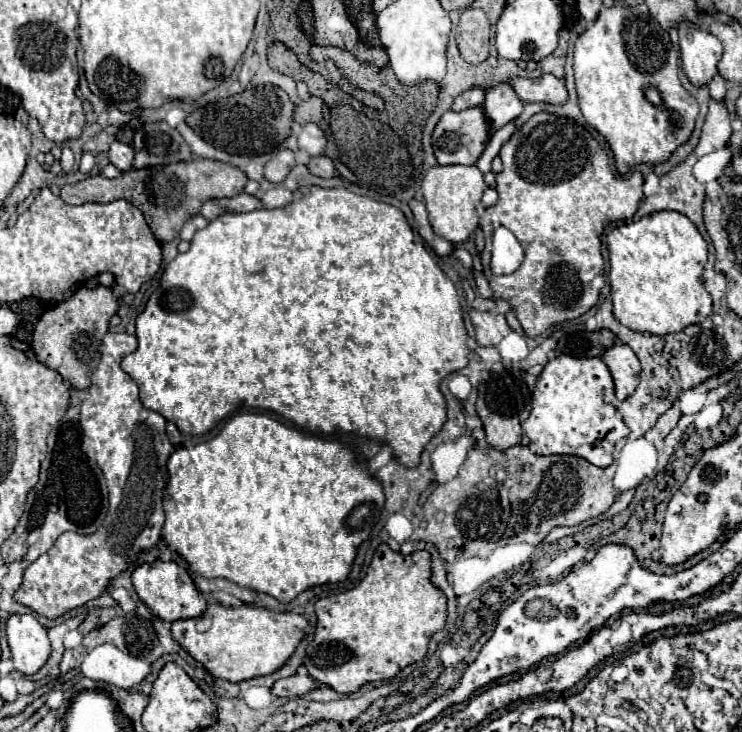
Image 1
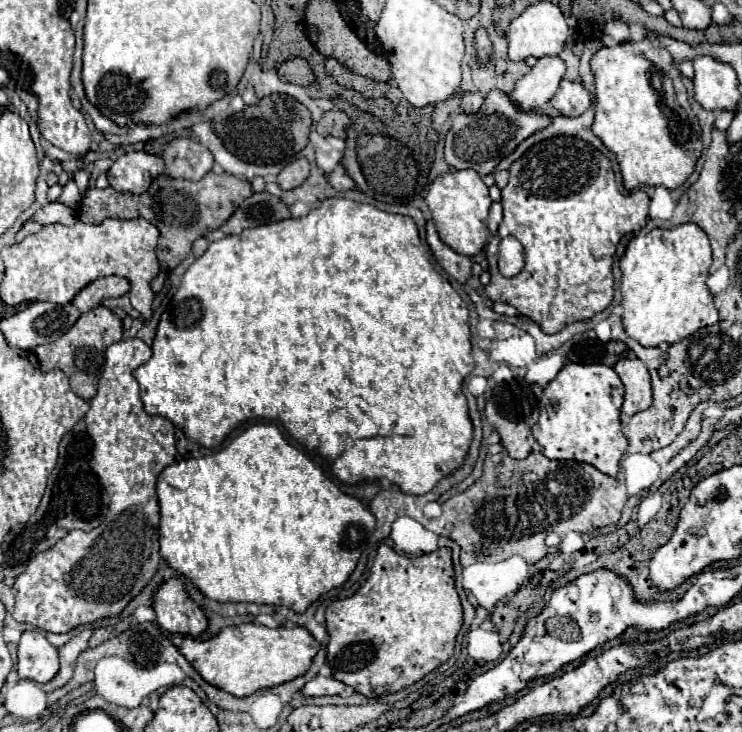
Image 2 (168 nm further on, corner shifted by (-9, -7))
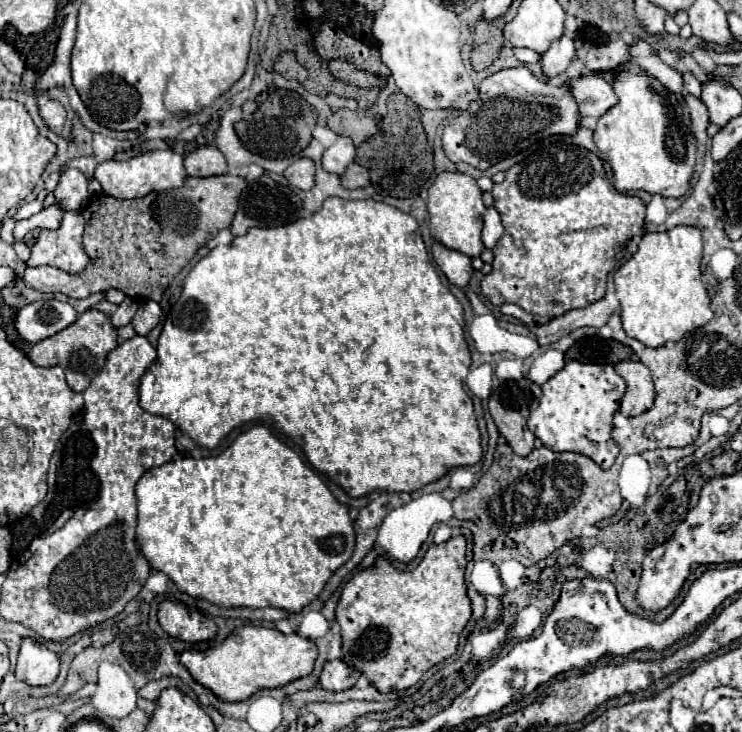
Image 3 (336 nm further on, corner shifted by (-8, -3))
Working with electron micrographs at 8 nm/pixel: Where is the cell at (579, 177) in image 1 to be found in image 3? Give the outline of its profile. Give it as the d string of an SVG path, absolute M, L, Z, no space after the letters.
M553 141L551 145L547 147L541 147L538 153L538 157L533 157L533 163L531 165L513 165L509 171L505 171L505 181L495 185L493 187L493 199L495 199L495 209L499 211L501 215L501 221L503 221L503 227L505 227L505 233L503 237L499 239L499 245L495 245L493 249L493 271L489 275L485 275L485 279L481 281L481 291L483 295L495 305L503 305L503 303L515 303L519 305L521 309L525 309L527 313L533 313L533 315L541 315L541 317L547 317L547 319L553 319L553 317L559 317L571 309L581 309L581 307L587 307L599 299L605 297L605 291L607 291L607 275L609 271L615 269L615 265L619 263L619 259L623 259L623 249L625 249L625 243L641 233L643 229L643 219L645 219L645 203L637 197L637 195L623 195L619 193L612 185L605 169L603 169L603 163L601 159L591 153L589 149L583 149L583 147L577 147L577 145L571 145L571 143L561 143L561 141Z

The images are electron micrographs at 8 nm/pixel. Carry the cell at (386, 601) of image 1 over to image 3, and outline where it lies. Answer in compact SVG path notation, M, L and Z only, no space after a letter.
M453 537L441 545L431 545L421 563L411 571L399 571L387 557L377 557L369 569L355 573L343 587L335 609L341 627L341 661L359 669L379 693L403 691L415 685L425 671L445 661L457 651L457 641L471 617L471 601L465 589L465 537Z

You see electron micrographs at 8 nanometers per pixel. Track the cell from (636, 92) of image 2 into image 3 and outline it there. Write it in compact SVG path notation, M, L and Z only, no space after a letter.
M631 61L621 63L613 75L613 89L619 103L599 117L593 139L603 157L611 163L615 189L621 193L643 189L663 197L685 195L697 153L691 119L685 115L685 103L669 89L663 89L663 83L647 71L631 71Z

